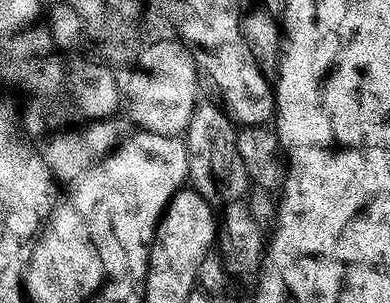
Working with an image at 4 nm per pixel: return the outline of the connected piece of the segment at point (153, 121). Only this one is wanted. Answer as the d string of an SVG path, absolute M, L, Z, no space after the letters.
M178 39L157 42L157 46L149 46L145 54L134 65L135 73L131 76L131 81L125 84L125 108L128 108L131 123L139 125L140 128L149 130L153 134L162 136L182 137L189 126L189 118L193 118L193 110L197 103L195 95L201 92L199 76L195 72L195 60L191 57L186 43Z

